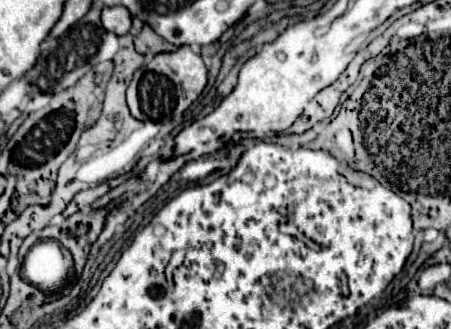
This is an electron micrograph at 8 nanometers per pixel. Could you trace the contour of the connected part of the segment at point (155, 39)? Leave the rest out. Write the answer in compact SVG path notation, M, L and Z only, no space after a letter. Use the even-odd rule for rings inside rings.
M145 24L143 30L141 30L141 34L135 38L135 50L137 50L139 54L147 54L147 52L159 54L159 52L165 50L165 40L163 40L159 34L155 34L155 32L151 30L151 26Z

